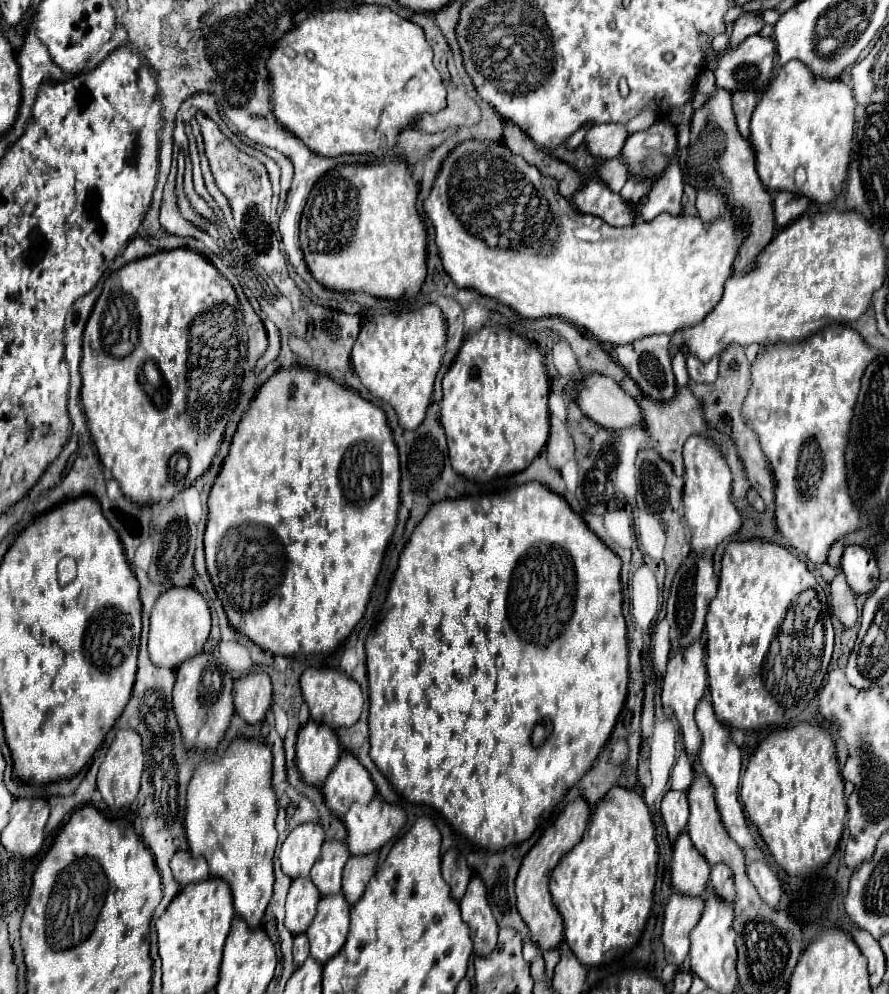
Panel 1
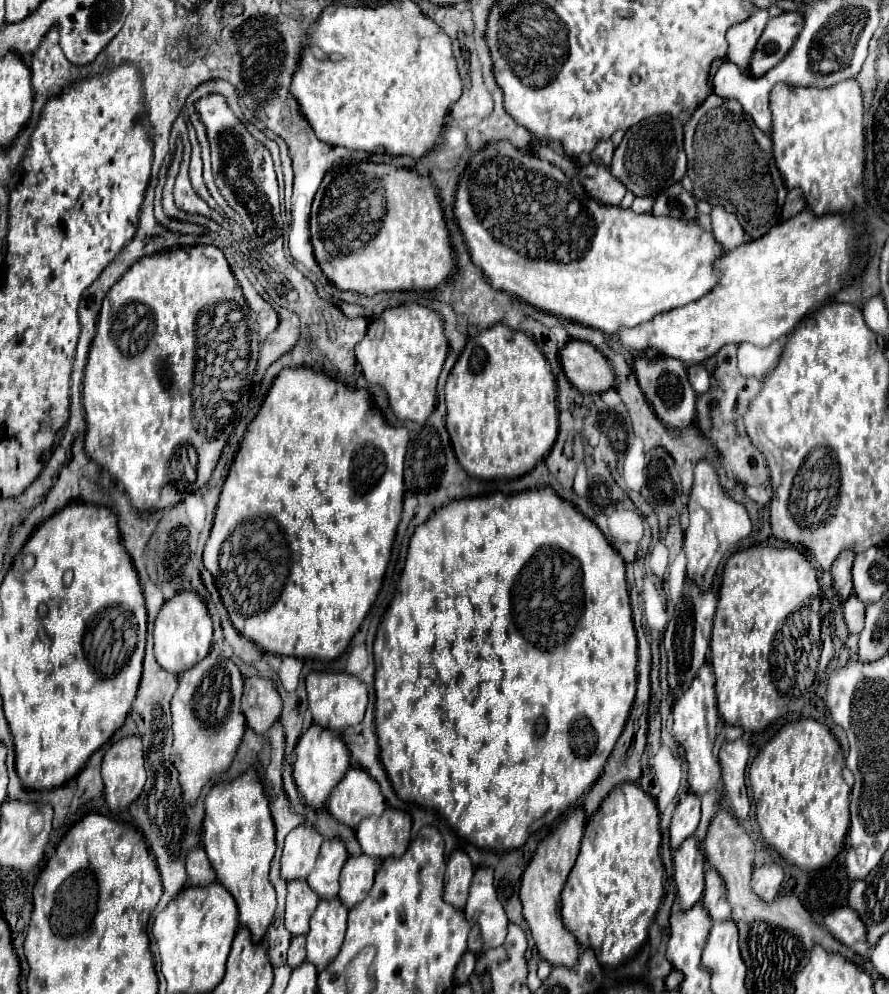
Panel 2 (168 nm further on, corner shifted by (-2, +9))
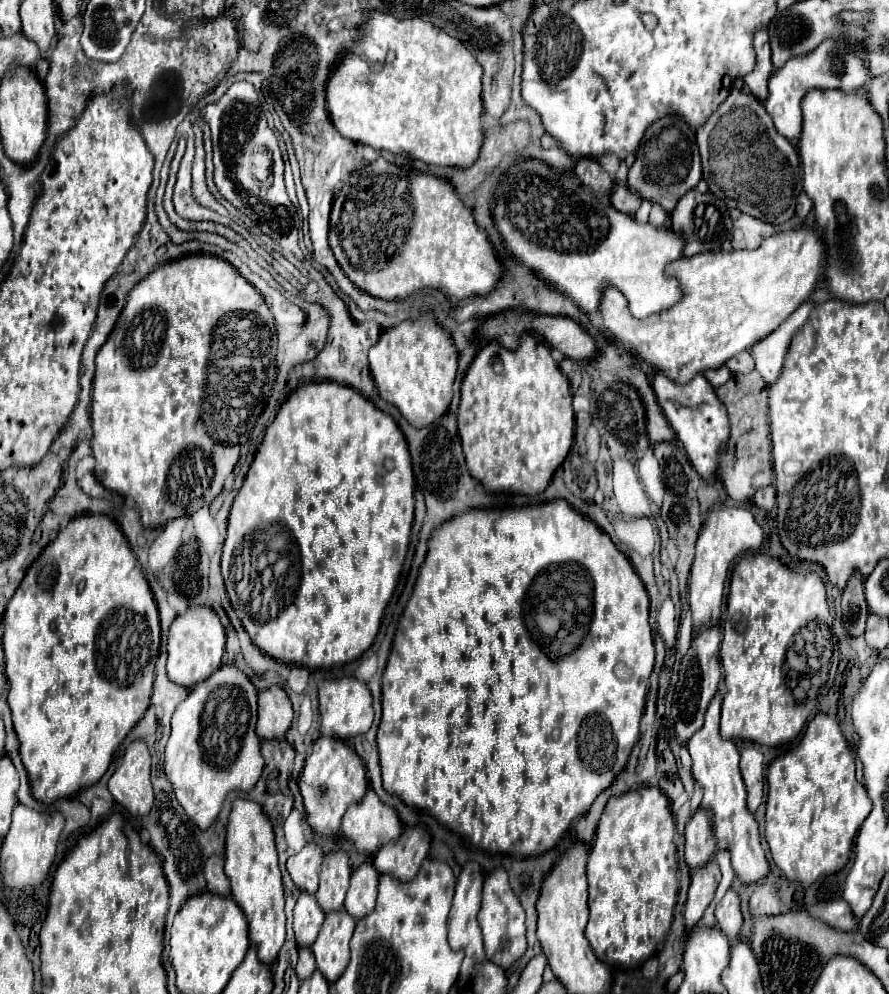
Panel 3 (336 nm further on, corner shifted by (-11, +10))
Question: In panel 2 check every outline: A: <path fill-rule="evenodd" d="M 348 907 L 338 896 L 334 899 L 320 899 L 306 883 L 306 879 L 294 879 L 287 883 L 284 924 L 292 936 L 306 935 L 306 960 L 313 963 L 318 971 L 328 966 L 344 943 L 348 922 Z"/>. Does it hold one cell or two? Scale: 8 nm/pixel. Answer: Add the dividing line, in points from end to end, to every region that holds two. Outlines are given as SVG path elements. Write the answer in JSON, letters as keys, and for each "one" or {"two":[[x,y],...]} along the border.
{"A":{"two":[[320,899],[310,916],[306,934]]}}

